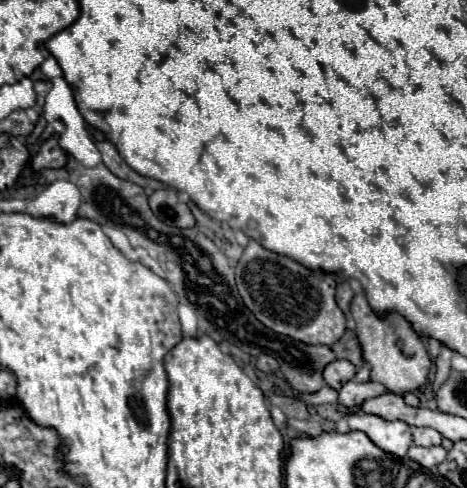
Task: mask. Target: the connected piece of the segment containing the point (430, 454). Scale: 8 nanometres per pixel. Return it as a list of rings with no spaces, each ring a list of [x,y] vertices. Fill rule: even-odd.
[[[411,446],[409,448],[409,458],[417,460],[423,468],[435,468],[437,464],[441,464],[447,456],[447,450],[443,446],[431,446],[431,448],[423,448],[423,446]]]

